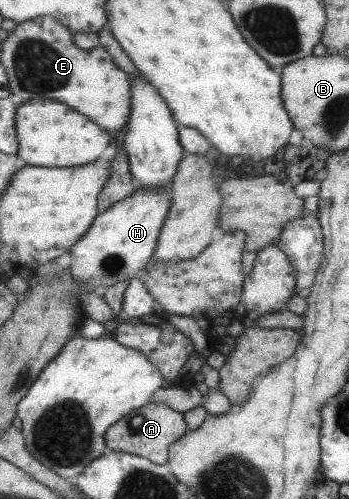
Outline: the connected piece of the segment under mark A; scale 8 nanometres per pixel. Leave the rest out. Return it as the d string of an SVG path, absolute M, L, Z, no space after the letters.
M164 402L150 403L134 409L122 420L116 422L107 430L107 445L109 449L137 454L160 465L169 462L171 446L179 441L187 432L188 424L184 422L184 413L174 410Z

